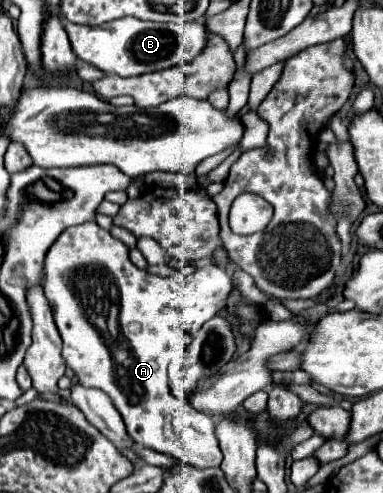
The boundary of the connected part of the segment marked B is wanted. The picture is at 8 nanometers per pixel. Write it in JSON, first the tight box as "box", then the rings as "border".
{"box":[65,16,207,78],"border":[[[125,16],[95,28],[65,22],[65,32],[69,34],[71,48],[79,60],[97,66],[105,74],[117,74],[123,78],[191,62],[207,46],[207,28],[201,22],[161,24]]]}

